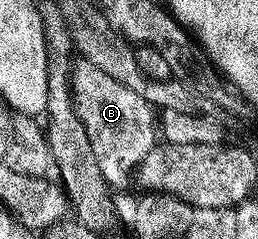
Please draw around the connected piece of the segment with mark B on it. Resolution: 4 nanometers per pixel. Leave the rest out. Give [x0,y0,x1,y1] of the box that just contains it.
[70,61,156,189]

